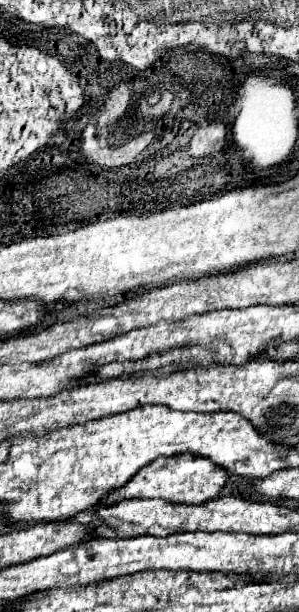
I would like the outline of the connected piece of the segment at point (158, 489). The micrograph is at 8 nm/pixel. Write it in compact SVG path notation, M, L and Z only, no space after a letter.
M172 456L170 460L154 460L142 472L136 472L130 482L126 482L122 488L112 490L104 504L116 504L120 500L130 500L130 498L164 498L180 504L202 504L206 500L212 500L220 494L228 480L226 468L214 464L212 460L202 460L202 456Z

